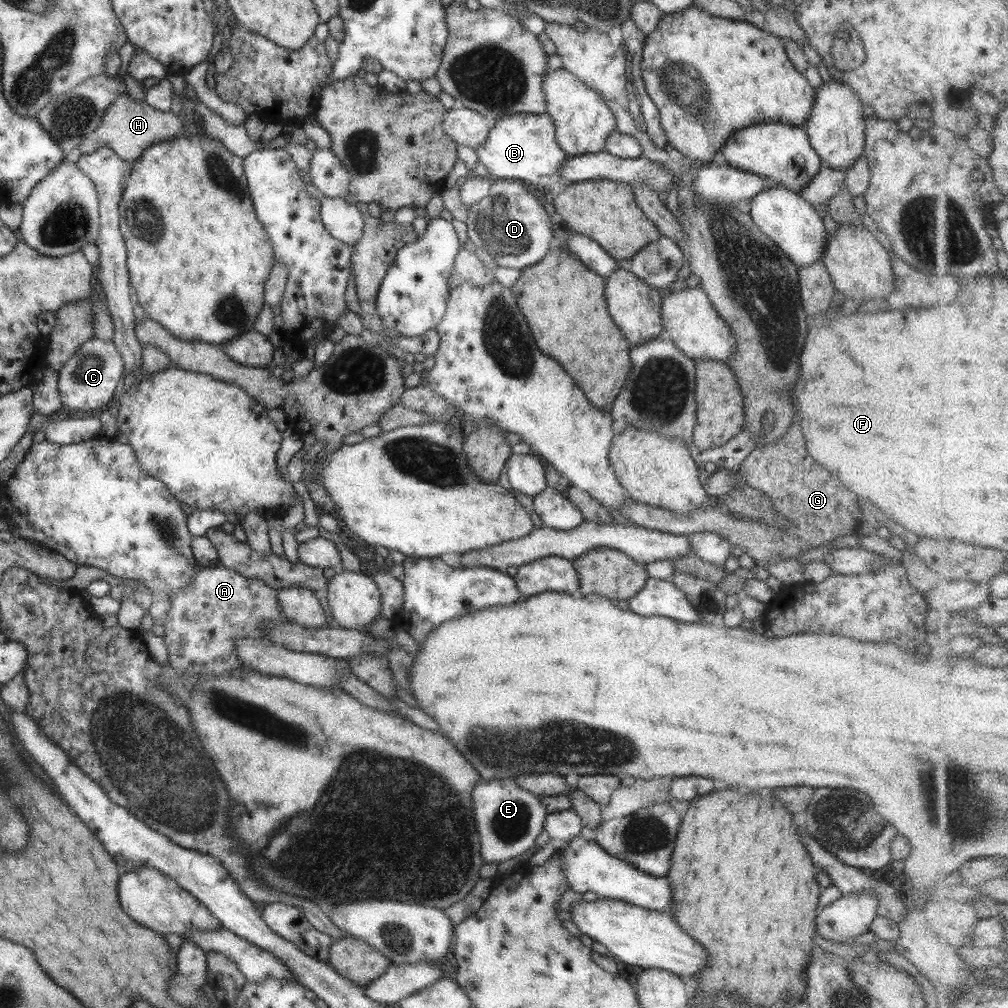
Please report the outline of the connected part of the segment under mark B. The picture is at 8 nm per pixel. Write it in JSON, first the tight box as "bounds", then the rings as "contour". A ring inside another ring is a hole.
{"bounds":[475,113,567,194],"contour":[[[547,113],[541,114],[503,114],[499,116],[497,120],[491,122],[489,132],[487,132],[487,138],[483,144],[479,144],[475,148],[477,153],[477,160],[487,168],[488,177],[491,179],[510,179],[513,181],[519,181],[527,183],[539,188],[539,190],[551,190],[551,194],[556,190],[559,190],[563,185],[561,184],[560,174],[558,174],[558,168],[561,166],[561,162],[565,160],[567,156],[557,145],[555,141],[555,125],[549,118]]]}

